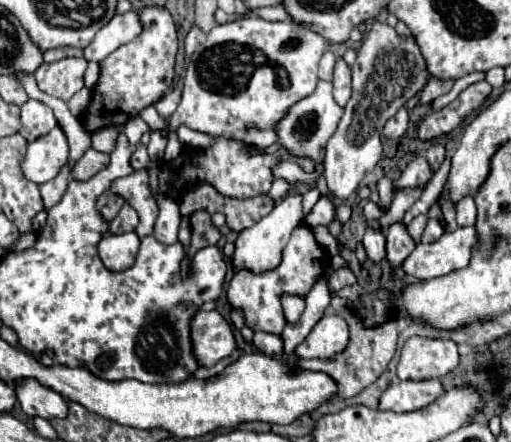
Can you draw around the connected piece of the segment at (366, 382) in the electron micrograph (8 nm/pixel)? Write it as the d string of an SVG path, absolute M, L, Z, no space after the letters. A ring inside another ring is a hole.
M334 296L330 306L334 308L334 312L338 312L348 322L350 342L348 342L346 350L336 354L334 358L328 358L328 360L296 360L296 362L292 362L292 368L306 368L306 370L328 374L336 382L336 388L338 388L336 396L338 398L350 398L350 396L356 396L358 392L362 392L366 386L370 386L386 370L388 362L392 360L392 356L396 352L396 338L398 338L396 318L384 322L382 326L366 328L360 322L360 318L352 310L348 310L348 302L346 300Z

